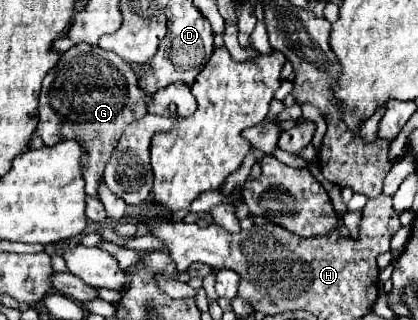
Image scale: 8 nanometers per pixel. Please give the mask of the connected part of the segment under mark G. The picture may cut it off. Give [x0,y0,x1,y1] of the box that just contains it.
[35,43,151,197]

